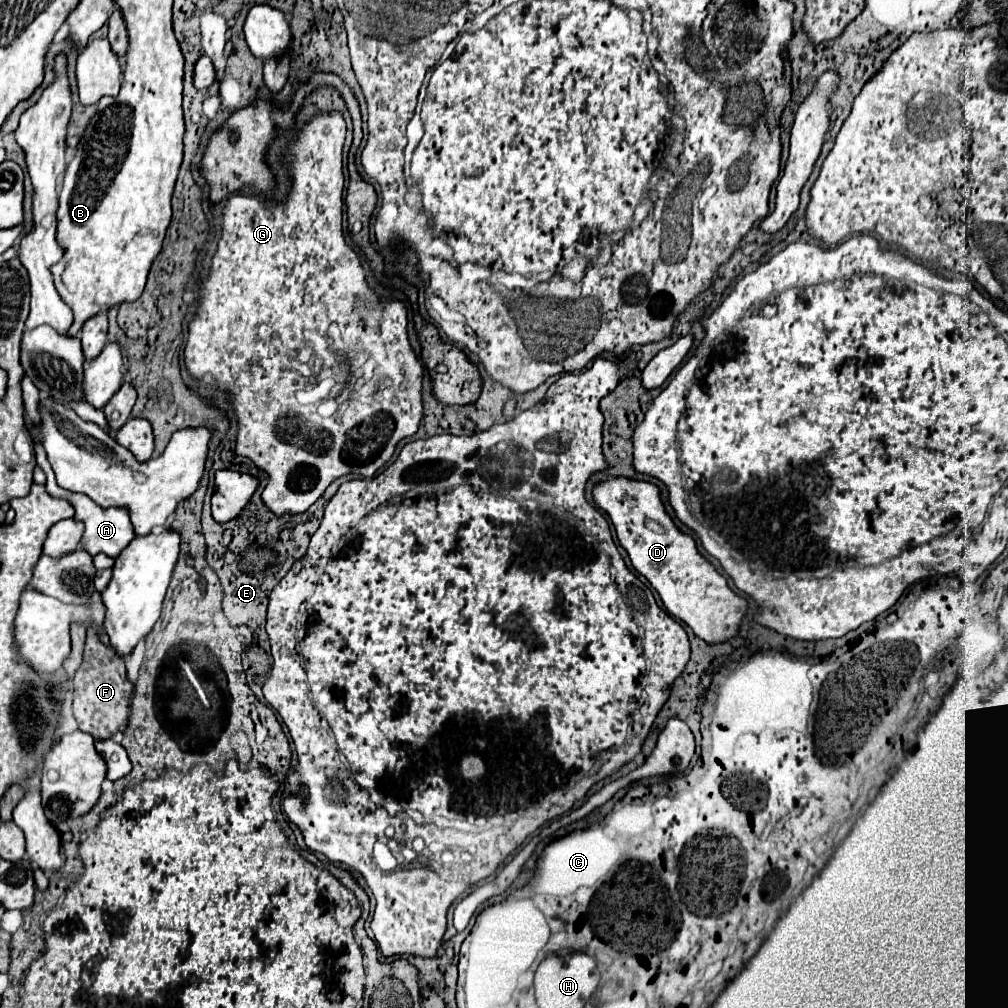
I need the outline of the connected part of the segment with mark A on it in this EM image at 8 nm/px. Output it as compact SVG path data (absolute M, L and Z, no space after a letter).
M34 446L34 450L36 450L38 466L44 470L44 474L48 474L46 492L48 492L50 496L54 496L54 498L68 500L68 502L74 506L74 510L76 510L74 518L76 518L76 520L82 520L82 522L86 524L86 530L84 530L84 536L82 536L80 544L82 544L92 556L96 556L98 552L104 552L104 554L108 554L110 558L116 558L116 556L120 554L120 550L124 550L124 546L128 546L130 540L136 536L134 530L132 530L130 518L128 518L128 510L124 510L124 508L100 508L100 506L96 506L88 496L76 494L76 492L70 492L70 490L64 490L62 486L56 486L56 478L54 478L54 474L52 474L52 466L48 466L48 462L46 462L46 452L44 452L44 448Z

